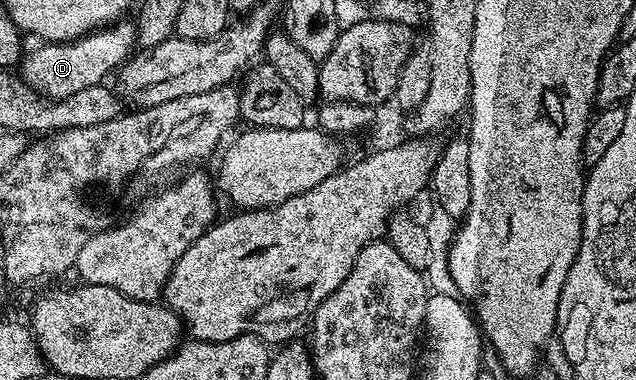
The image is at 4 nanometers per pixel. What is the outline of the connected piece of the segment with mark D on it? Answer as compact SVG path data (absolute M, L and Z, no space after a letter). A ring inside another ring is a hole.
M120 21L115 25L89 31L71 43L44 43L36 45L32 52L25 54L18 64L19 74L28 86L46 99L70 97L90 85L101 85L108 74L124 66L137 46L136 25L132 21Z

